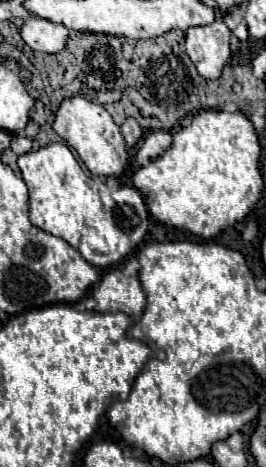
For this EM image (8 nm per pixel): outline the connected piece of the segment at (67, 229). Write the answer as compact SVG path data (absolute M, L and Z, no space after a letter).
M66 144L42 146L18 158L22 178L30 190L30 222L68 242L86 262L108 268L124 260L148 232L148 208L136 188L110 190L104 182L88 176Z

